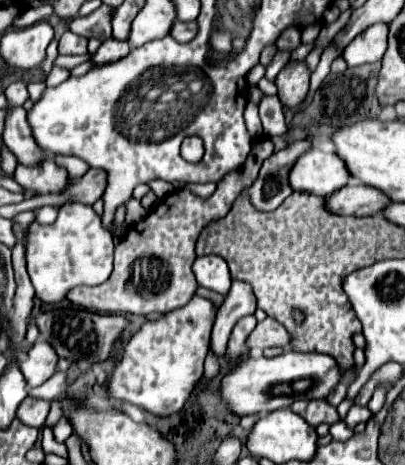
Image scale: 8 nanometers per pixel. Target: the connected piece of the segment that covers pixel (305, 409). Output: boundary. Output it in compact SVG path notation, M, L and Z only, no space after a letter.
M294 401L290 407L294 413L304 417L310 425L318 427L320 423L334 423L338 421L338 413L334 407L330 407L326 401Z

